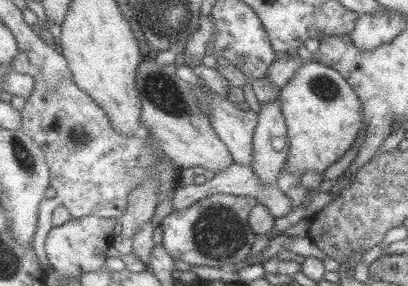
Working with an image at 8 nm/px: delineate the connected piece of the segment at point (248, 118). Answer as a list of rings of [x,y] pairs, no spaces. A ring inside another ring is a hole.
[[[212,92],[209,122],[236,164],[252,167],[252,134],[257,128],[258,114],[250,109],[239,109]]]

